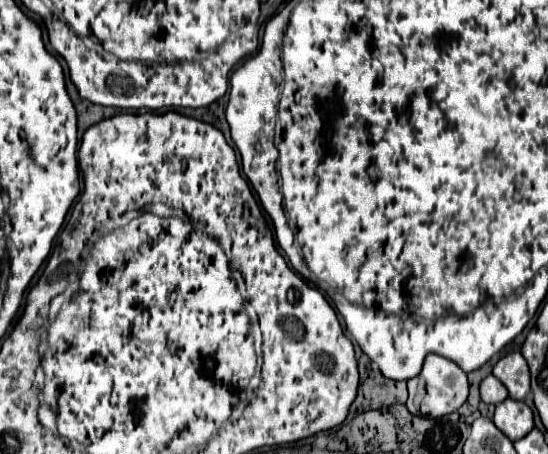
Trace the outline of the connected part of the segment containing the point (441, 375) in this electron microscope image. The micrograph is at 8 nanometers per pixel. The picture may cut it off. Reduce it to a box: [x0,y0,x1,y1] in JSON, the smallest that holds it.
[407,355,469,419]

